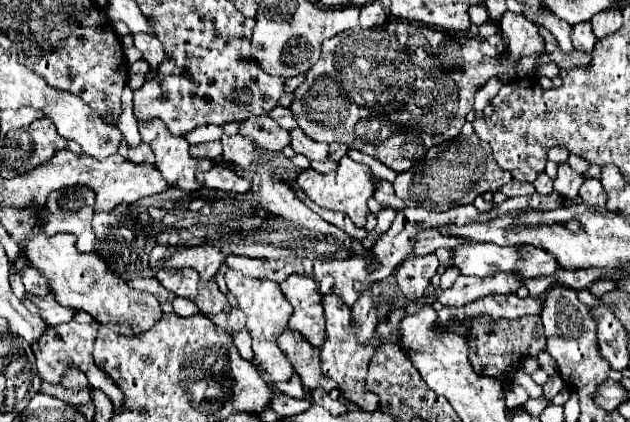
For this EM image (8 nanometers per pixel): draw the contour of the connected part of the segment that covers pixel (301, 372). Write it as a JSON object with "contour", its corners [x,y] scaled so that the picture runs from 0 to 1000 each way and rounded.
{"contour":[[[454,777],[441,796],[438,810],[441,810],[444,829],[463,858],[467,882],[476,891],[476,900],[486,919],[492,919],[492,924],[514,919],[517,929],[524,929],[530,919],[530,900],[524,900],[521,891],[511,886],[511,872],[505,858],[505,825],[492,820],[492,810],[479,791],[473,791],[463,777]]]}

